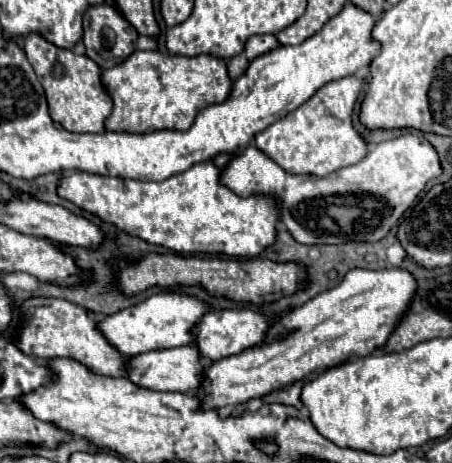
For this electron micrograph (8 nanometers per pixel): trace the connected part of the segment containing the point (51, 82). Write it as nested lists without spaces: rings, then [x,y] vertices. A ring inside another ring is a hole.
[[[29,33],[23,49],[45,89],[51,119],[73,133],[103,133],[103,121],[111,113],[113,103],[101,83],[99,65],[85,55],[75,55],[73,51],[55,47],[39,33]]]

